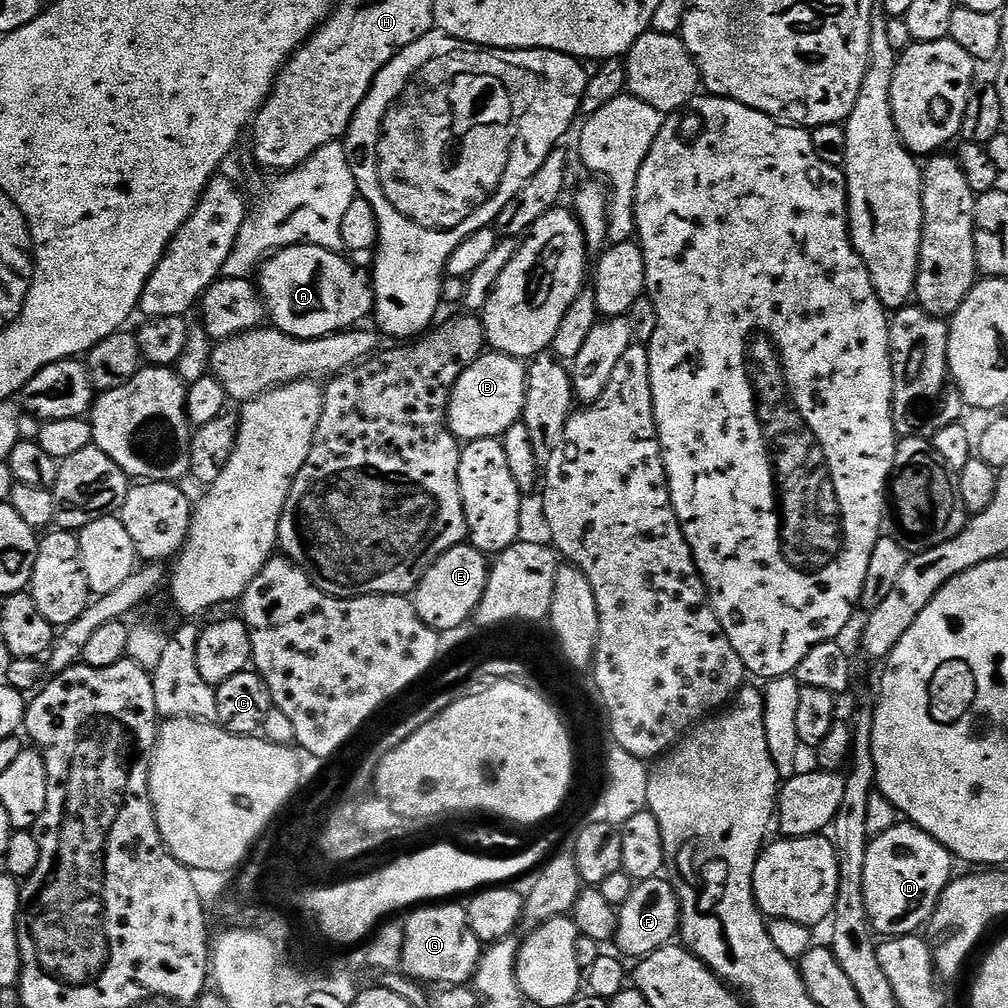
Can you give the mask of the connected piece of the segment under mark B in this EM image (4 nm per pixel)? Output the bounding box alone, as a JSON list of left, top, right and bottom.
[448,350,528,442]

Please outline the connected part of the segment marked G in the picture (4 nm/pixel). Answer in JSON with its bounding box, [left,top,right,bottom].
[403,902,482,986]

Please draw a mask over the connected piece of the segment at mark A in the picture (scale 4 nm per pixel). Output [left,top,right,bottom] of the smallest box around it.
[258,244,373,340]

